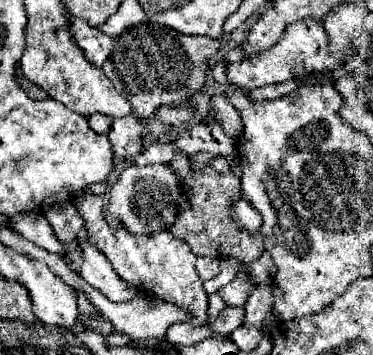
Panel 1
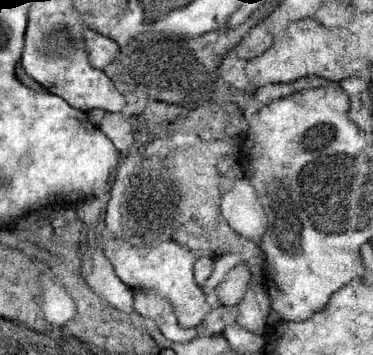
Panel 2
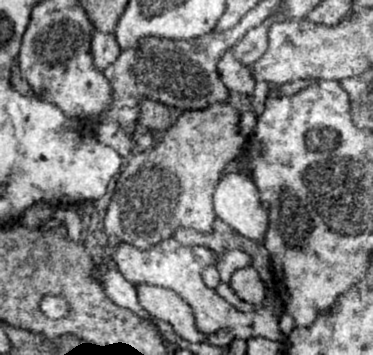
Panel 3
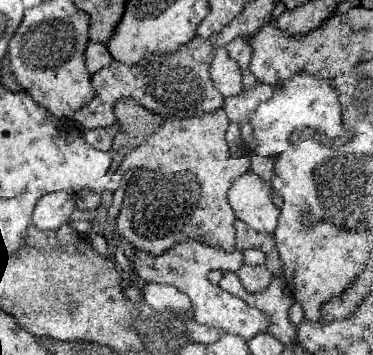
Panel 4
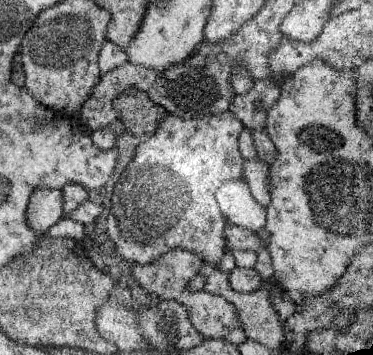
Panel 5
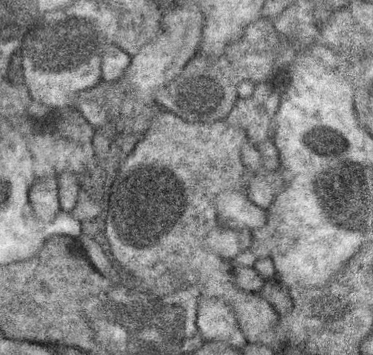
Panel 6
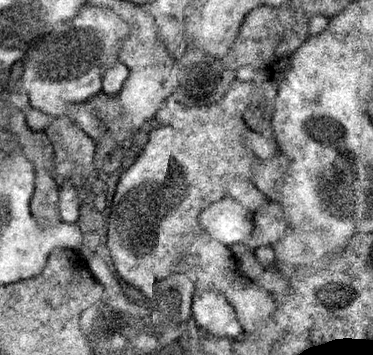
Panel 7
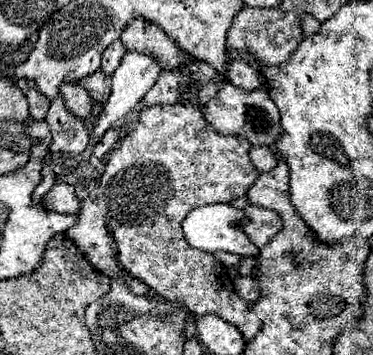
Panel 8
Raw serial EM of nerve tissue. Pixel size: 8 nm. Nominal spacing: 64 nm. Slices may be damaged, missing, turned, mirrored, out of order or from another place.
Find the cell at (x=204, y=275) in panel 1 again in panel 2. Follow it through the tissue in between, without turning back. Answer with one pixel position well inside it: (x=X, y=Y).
(x=203, y=270)

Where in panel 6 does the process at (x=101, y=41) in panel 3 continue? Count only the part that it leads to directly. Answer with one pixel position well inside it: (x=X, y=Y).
(x=115, y=64)

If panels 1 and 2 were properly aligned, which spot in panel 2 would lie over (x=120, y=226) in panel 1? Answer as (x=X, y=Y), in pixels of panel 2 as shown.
(x=119, y=229)

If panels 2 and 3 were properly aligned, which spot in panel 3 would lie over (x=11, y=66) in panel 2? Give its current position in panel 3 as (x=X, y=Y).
(x=7, y=69)

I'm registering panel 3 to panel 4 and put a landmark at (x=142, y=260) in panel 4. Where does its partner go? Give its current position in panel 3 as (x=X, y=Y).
(x=132, y=262)

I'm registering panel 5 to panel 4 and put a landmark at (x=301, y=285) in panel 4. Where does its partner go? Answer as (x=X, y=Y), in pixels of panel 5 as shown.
(x=289, y=288)

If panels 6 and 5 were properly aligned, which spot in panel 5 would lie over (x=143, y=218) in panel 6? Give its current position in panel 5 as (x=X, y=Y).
(x=145, y=216)

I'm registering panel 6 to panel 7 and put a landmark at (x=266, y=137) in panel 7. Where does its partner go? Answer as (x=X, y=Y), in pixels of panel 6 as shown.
(x=269, y=155)

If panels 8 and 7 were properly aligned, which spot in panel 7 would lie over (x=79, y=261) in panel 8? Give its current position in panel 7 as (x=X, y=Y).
(x=78, y=269)

